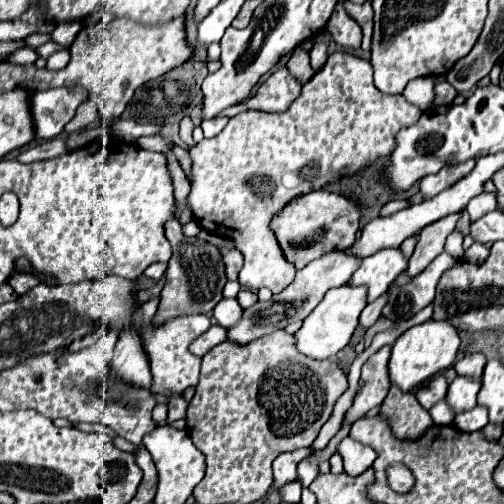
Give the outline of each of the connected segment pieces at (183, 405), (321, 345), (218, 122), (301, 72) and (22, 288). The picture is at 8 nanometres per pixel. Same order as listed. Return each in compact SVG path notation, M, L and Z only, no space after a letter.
M183 396L179 400L177 398L169 398L169 418L167 418L167 424L185 418L185 412L187 412L187 402L185 402Z
M341 286L333 288L325 294L325 298L317 304L317 308L305 318L301 330L295 332L297 338L297 350L301 354L307 354L309 358L333 358L343 346L349 344L355 328L357 328L357 318L361 310L367 304L367 288L365 286Z
M215 117L210 120L204 120L201 123L201 128L205 138L215 137L227 125L229 118Z
M296 47L296 49L293 50L291 60L287 62L287 68L291 70L291 74L295 74L297 78L301 78L303 84L305 84L314 74L310 65L309 52L301 47Z
M17 274L17 276L13 276L13 278L9 280L11 288L13 288L19 296L25 294L25 292L29 292L37 282L39 282L37 276L27 276L27 274Z

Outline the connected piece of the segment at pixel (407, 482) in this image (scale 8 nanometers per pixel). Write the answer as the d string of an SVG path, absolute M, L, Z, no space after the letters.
M391 464L387 468L387 482L395 492L403 494L413 488L415 478L411 476L411 472L405 464Z

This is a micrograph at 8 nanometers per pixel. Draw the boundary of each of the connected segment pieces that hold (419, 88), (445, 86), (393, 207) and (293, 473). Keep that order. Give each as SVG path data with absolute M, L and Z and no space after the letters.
M431 77L415 78L413 82L407 84L403 96L407 98L407 102L411 102L425 112L431 107L435 98L434 88L435 84Z
M439 82L437 84L437 88L435 88L435 92L437 92L437 98L435 98L435 106L441 106L441 104L451 104L453 102L453 98L455 98L455 88L449 84L449 82Z
M391 200L380 210L380 216L388 216L410 206L411 204L409 205L409 202L407 200Z
M299 448L295 452L287 452L275 458L273 462L273 488L275 490L297 480L297 464L309 454L309 450L311 448Z

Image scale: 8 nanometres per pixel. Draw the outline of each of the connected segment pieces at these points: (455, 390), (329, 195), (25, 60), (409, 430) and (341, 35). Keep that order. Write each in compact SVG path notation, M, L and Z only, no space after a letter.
M457 376L449 384L447 392L447 402L455 412L465 412L471 410L477 402L477 392L481 390L481 378L467 378L467 376Z
M321 188L309 194L301 194L285 204L285 208L273 216L271 228L285 252L285 258L297 270L301 270L305 264L325 256L325 252L333 252L333 248L343 250L355 242L355 234L359 230L359 206L349 198Z
M27 46L27 48L17 50L17 52L9 58L9 62L13 62L13 64L33 64L37 58L39 58L37 50L33 50L33 48Z
M393 386L385 398L381 414L389 418L395 436L401 440L419 438L433 424L429 412L419 406L415 394L405 394L397 386Z
M343 10L341 12L333 12L333 16L329 18L329 32L331 38L339 44L339 46L347 46L347 48L359 48L361 44L361 28L359 24Z

